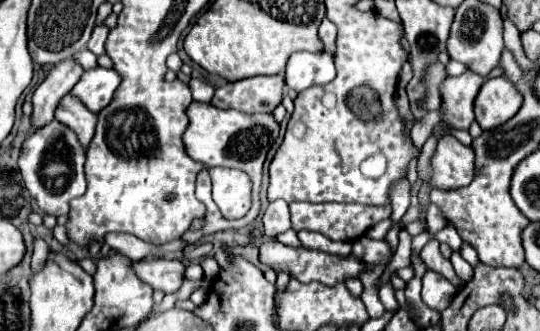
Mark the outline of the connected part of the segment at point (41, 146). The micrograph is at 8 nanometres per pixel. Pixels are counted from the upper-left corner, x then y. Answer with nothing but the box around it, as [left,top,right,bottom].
[19,121,87,217]

